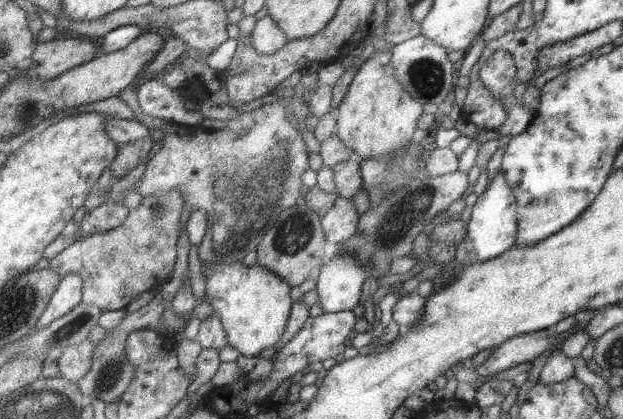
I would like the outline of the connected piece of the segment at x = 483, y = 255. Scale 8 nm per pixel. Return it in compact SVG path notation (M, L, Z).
M498 169L484 192L477 196L477 200L472 206L470 221L465 226L466 240L472 243L470 256L478 261L486 261L507 252L515 242L516 228L515 197L508 189L508 182L504 180L504 174Z

